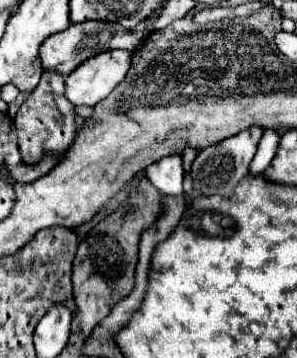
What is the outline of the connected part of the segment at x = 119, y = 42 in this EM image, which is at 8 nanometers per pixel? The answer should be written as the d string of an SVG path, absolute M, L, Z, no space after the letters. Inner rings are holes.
M95 20L81 22L81 24L71 24L67 30L45 38L43 44L39 46L39 58L41 58L41 66L45 72L69 76L81 62L85 62L87 58L95 54L109 52L109 50L129 50L129 52L139 50L143 44L143 38L147 38L145 32L123 30L123 26L119 24L107 24L107 22L95 22Z

